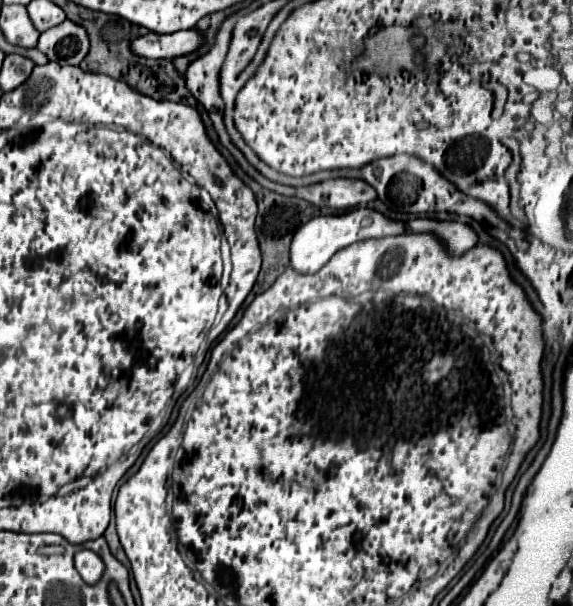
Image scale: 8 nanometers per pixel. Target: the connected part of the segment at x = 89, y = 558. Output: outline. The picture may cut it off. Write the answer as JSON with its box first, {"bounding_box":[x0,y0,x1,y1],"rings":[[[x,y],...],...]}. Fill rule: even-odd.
{"bounding_box":[74,549,104,585],"rings":[[[82,549],[82,551],[76,553],[74,561],[76,561],[78,573],[82,575],[82,579],[84,579],[86,583],[92,585],[92,583],[96,583],[96,581],[102,577],[104,565],[102,565],[102,561],[100,561],[100,557],[98,557],[96,553]]]}

